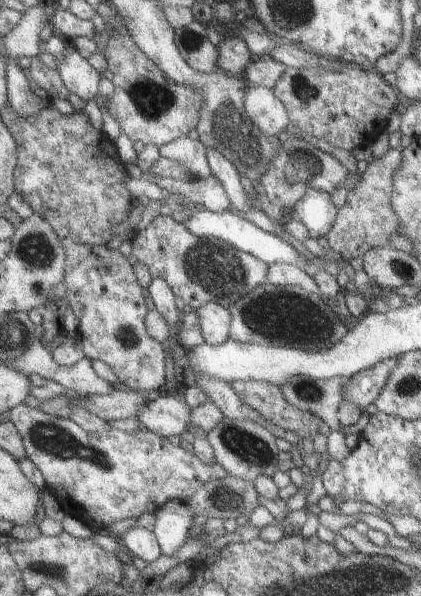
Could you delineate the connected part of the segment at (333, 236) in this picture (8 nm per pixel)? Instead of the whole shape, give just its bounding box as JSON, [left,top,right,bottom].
[325,148,402,261]

